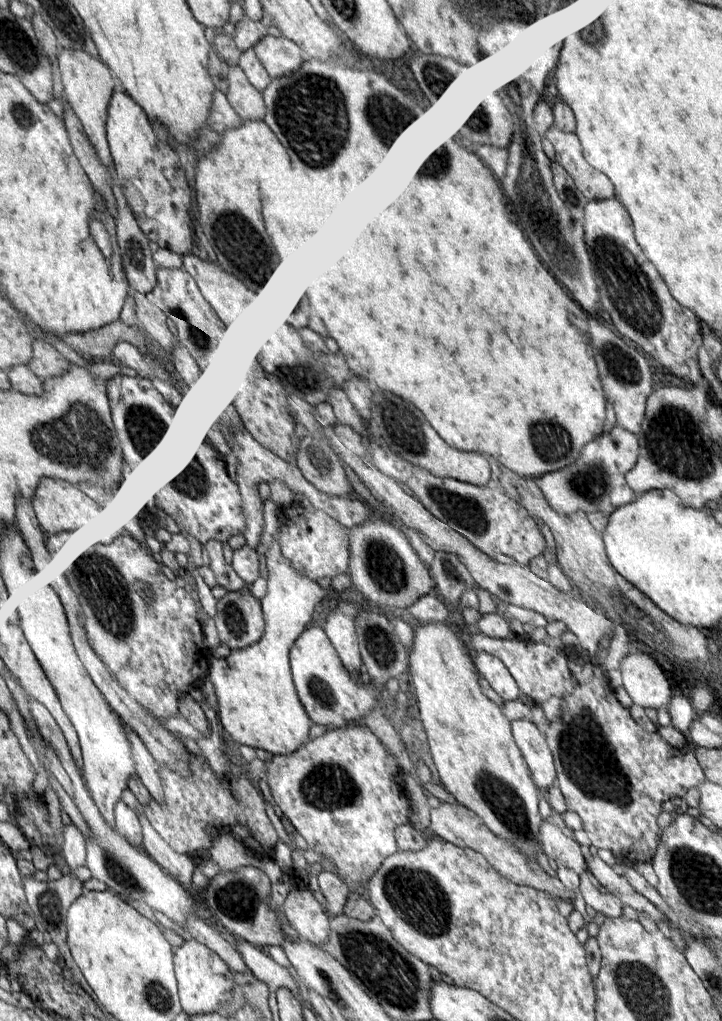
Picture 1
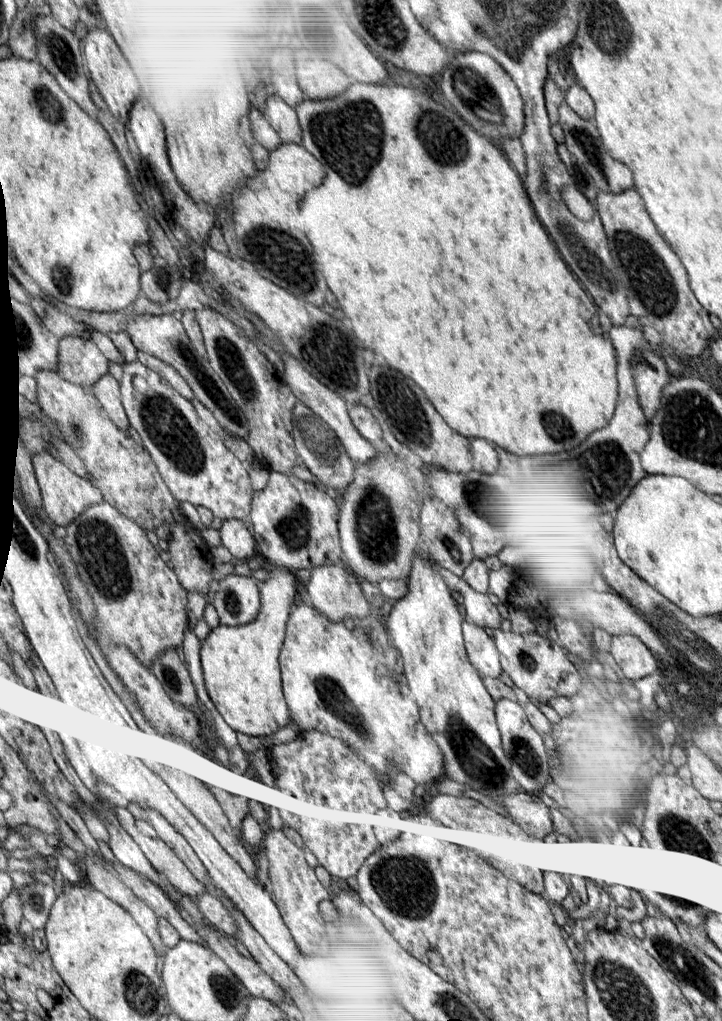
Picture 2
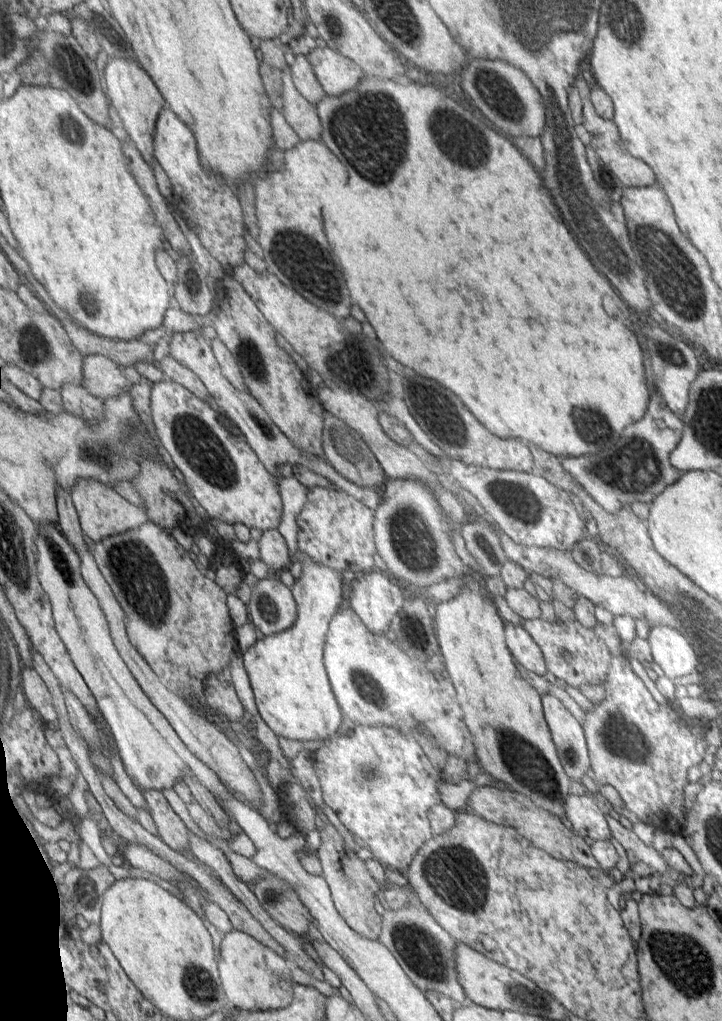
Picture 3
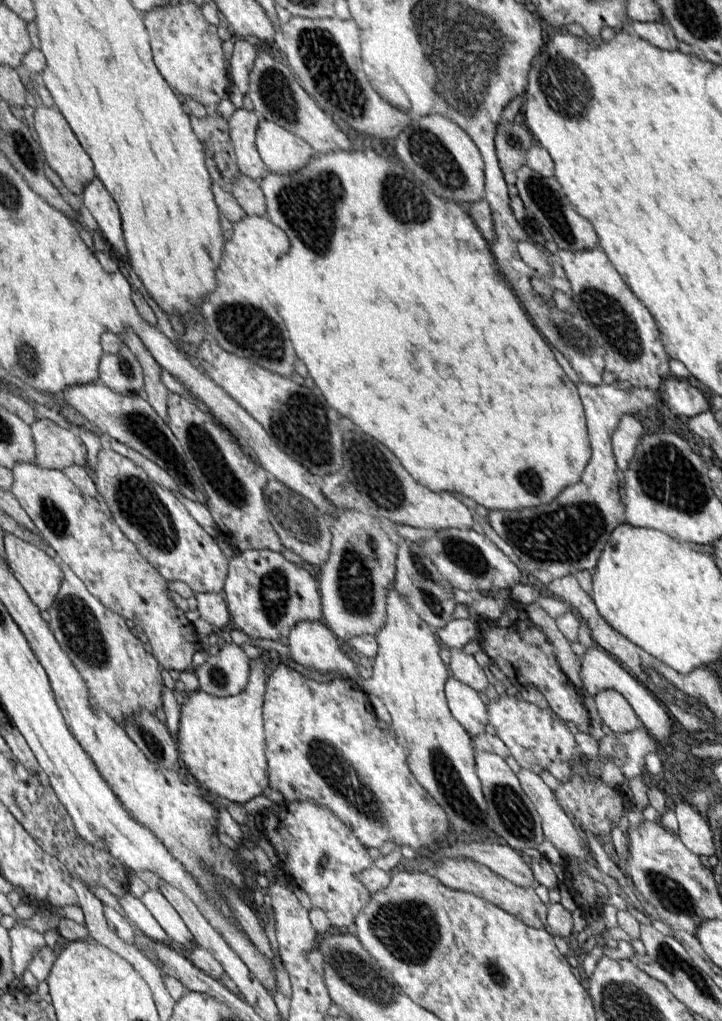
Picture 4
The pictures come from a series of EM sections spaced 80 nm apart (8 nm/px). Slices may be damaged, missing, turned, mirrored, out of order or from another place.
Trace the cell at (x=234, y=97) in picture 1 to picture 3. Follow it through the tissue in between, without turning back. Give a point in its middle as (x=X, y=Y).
(x=304, y=117)

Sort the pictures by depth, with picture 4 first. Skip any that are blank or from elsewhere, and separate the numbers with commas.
4, 2, 3, 1

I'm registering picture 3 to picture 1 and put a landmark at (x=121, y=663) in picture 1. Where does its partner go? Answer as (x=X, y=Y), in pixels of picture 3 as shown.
(x=154, y=656)

